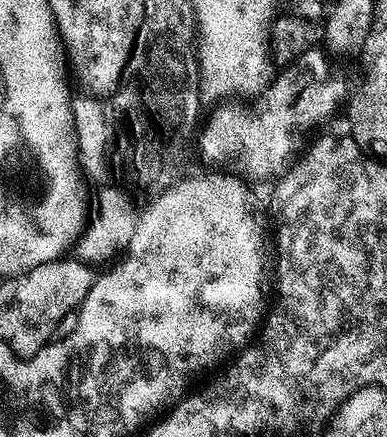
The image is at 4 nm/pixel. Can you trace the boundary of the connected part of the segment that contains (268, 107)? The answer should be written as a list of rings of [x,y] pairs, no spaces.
[[[311,47],[292,64],[286,65],[280,71],[283,73],[271,85],[268,83],[252,104],[243,105],[239,100],[231,100],[228,104],[217,105],[211,117],[208,120],[206,117],[201,124],[197,148],[199,144],[204,158],[215,162],[216,169],[228,168],[226,171],[231,174],[244,172],[248,181],[270,181],[287,172],[303,139],[314,128],[321,127],[338,110],[339,103],[341,108],[348,95],[346,78],[331,69],[326,54],[320,48]]]

